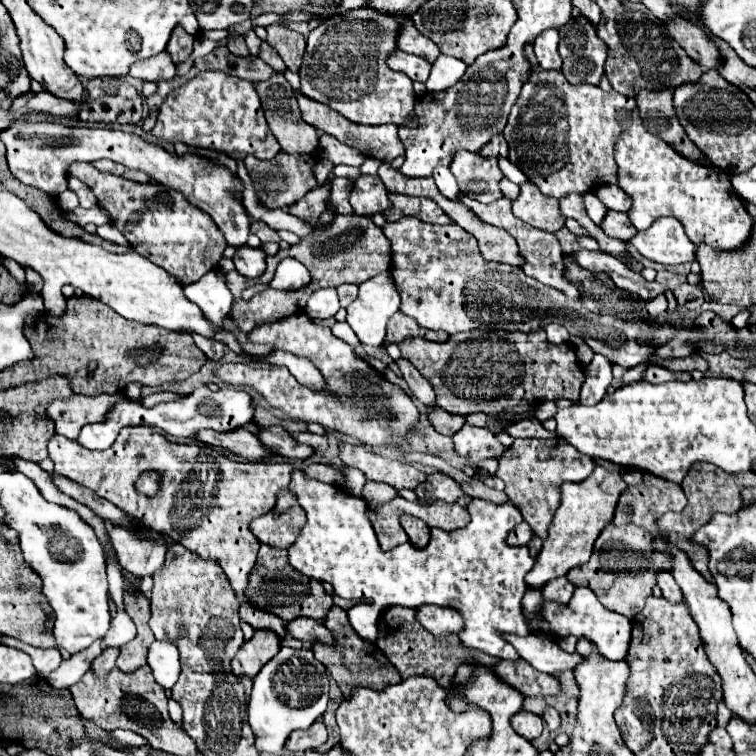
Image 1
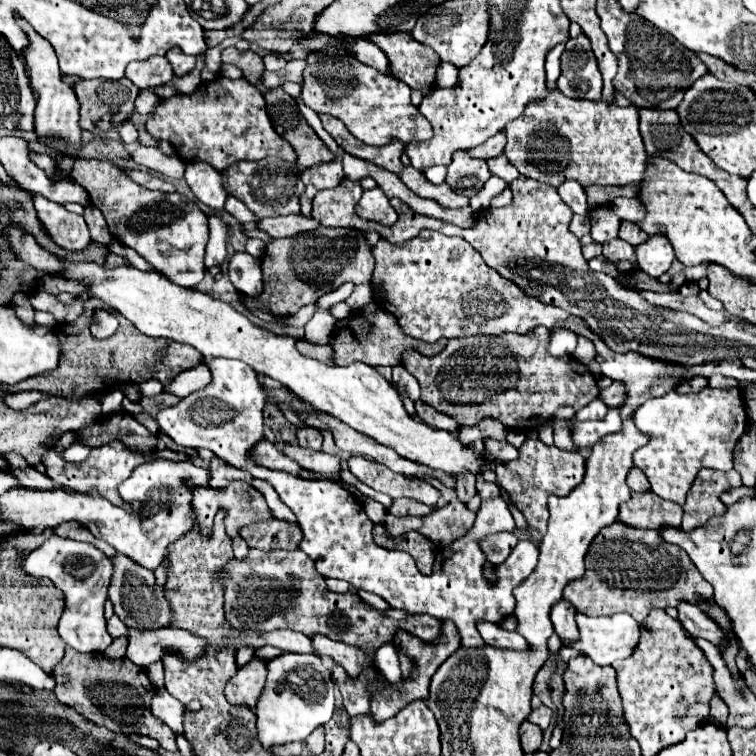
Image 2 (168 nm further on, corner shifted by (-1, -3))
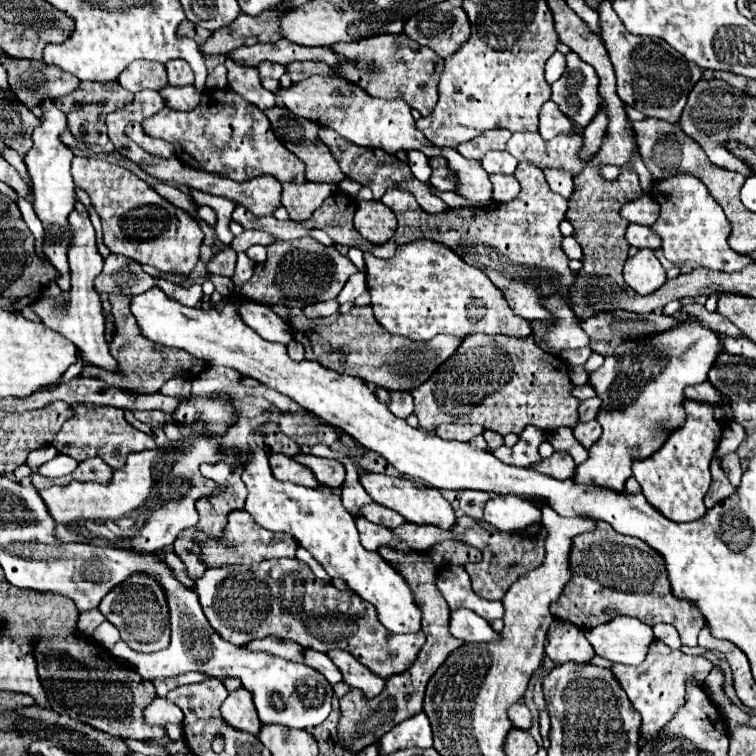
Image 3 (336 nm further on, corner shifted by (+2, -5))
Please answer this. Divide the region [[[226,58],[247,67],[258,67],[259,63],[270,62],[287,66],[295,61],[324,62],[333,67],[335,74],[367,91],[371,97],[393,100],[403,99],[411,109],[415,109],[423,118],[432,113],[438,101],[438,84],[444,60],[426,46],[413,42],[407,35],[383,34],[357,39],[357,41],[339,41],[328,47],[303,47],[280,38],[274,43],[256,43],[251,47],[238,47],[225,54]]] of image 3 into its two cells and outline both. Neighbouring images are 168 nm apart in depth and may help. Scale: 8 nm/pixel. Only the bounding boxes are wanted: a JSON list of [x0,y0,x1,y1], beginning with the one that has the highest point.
[[329,34,444,118],[225,38,344,69]]

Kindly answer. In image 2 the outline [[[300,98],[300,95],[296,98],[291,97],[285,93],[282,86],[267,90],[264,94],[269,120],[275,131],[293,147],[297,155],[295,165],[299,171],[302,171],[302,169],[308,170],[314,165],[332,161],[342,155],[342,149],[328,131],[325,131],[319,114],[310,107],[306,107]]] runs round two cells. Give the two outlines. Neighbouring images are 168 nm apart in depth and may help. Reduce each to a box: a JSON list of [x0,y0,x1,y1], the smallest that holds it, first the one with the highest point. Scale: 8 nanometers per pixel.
[[264,86,334,171],[295,95,342,158]]

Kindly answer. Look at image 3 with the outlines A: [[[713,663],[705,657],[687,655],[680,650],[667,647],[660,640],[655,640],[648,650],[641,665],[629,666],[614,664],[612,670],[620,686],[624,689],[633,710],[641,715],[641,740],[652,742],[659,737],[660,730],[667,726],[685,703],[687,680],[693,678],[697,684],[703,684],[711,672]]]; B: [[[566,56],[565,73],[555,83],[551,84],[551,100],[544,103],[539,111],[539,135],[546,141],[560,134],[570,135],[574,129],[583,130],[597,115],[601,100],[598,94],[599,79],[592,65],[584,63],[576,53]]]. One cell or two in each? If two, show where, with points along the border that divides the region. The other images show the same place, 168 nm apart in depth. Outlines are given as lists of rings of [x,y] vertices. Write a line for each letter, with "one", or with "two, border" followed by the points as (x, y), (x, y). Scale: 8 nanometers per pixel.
A: one
B: two, border (551, 99), (562, 113), (575, 127)

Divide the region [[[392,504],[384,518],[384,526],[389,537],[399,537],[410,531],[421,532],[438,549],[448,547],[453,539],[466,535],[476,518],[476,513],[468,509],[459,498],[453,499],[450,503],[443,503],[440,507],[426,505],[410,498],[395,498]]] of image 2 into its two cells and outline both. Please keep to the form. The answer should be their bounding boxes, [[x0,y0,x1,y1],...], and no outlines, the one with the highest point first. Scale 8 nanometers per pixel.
[[388,498,435,517],[384,498,476,549]]

